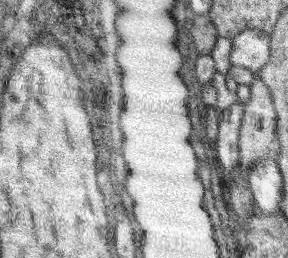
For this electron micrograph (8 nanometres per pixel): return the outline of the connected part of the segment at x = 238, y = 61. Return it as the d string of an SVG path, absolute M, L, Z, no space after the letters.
M257 28L243 30L231 38L232 52L229 61L234 66L243 66L258 74L259 70L270 60L271 38Z

